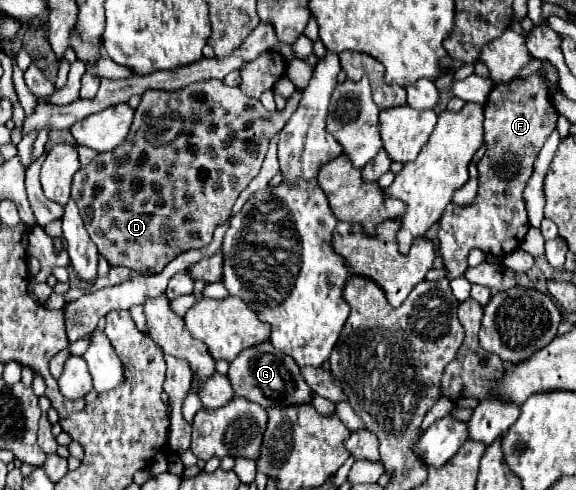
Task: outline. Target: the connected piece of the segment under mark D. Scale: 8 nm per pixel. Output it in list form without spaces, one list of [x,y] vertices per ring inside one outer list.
[[[219,79],[195,81],[179,91],[145,91],[135,109],[133,127],[123,147],[99,153],[93,163],[85,169],[81,167],[73,177],[71,197],[77,199],[85,227],[99,247],[99,253],[109,265],[161,273],[175,255],[187,249],[205,247],[211,241],[215,227],[229,219],[239,193],[259,173],[269,139],[283,129],[297,110],[301,97],[302,92],[295,89],[284,110],[269,113],[259,99],[247,97],[239,87],[229,87]]]

